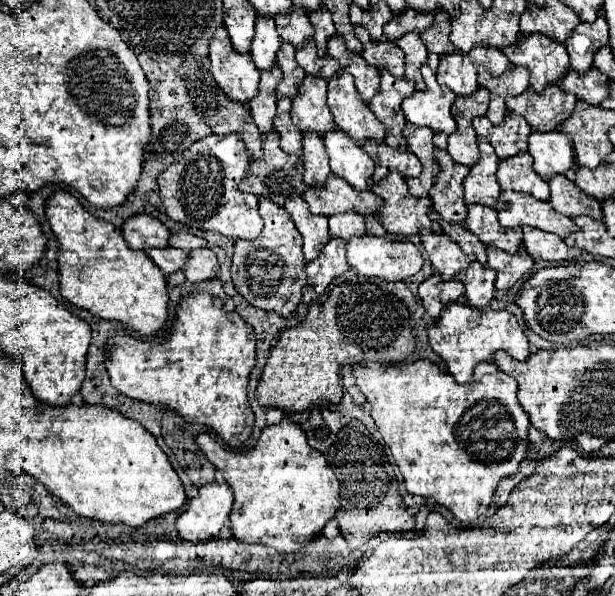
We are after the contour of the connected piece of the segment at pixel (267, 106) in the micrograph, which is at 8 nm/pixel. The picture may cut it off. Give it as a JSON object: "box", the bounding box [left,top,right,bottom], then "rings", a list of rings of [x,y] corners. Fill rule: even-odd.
{"box":[248,66,282,134],"rings":[[[276,66],[268,72],[262,72],[260,80],[260,94],[248,104],[252,118],[262,134],[268,134],[274,130],[272,120],[276,116],[276,86],[282,82],[282,70]]]}

